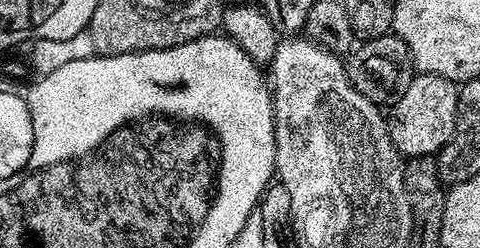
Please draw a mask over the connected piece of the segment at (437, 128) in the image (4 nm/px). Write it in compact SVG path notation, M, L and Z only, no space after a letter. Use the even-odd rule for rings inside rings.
M416 74L403 97L392 106L393 116L388 116L389 136L398 154L413 158L435 155L449 143L457 127L458 84L437 74Z

